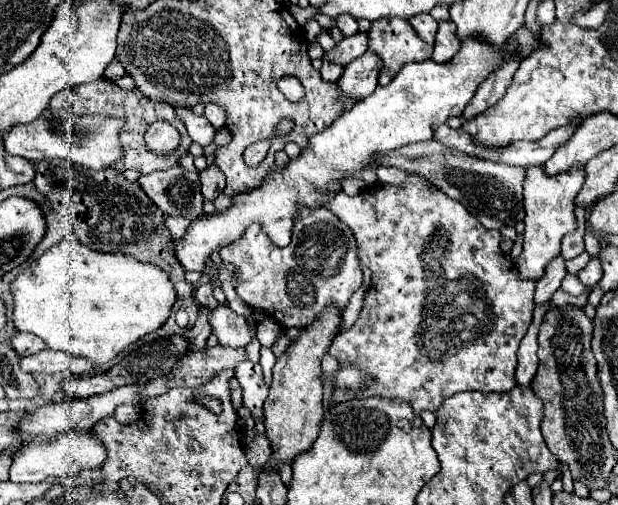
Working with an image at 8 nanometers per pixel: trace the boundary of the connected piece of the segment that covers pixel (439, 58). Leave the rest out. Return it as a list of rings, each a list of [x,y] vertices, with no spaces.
[[[451,20],[447,22],[439,22],[439,30],[437,30],[437,38],[435,38],[435,52],[433,52],[433,60],[435,62],[449,62],[457,50],[461,46],[461,40],[457,38],[457,28]]]

